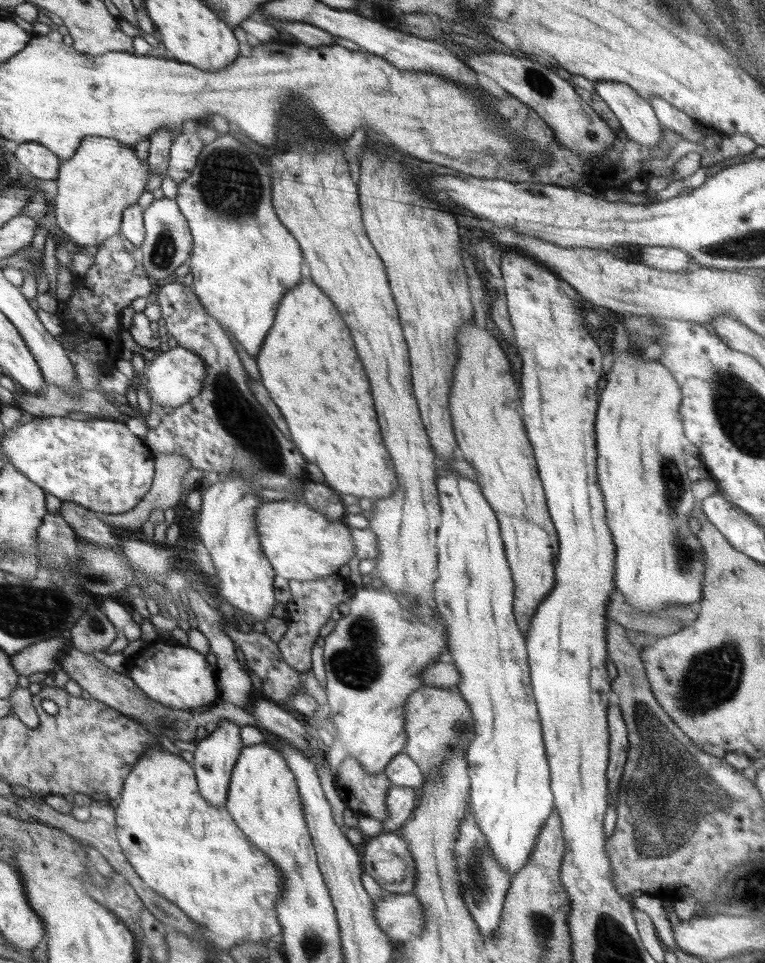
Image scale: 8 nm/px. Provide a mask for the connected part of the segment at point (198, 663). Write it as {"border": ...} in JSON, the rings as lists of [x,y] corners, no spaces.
{"border":[[[165,640],[154,641],[144,654],[136,657],[128,675],[152,700],[178,710],[199,711],[215,704],[220,698],[216,666],[208,663],[206,655],[189,645],[173,647],[166,645]]]}

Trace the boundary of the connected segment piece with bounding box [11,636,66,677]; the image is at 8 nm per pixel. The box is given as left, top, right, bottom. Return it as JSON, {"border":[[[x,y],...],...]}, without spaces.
{"border":[[[61,636],[50,637],[11,655],[11,660],[20,676],[27,677],[35,672],[46,673],[57,666],[57,656],[65,648],[64,639]]]}

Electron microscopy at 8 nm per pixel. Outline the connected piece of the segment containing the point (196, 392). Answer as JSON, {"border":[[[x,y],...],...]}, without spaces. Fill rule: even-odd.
{"border":[[[176,346],[168,352],[157,354],[154,359],[149,361],[150,365],[147,367],[146,359],[139,353],[134,354],[131,362],[135,370],[135,380],[132,384],[136,387],[146,384],[151,402],[154,401],[168,411],[181,407],[190,399],[199,397],[207,377],[208,364],[205,363],[205,360],[198,353],[182,348],[182,346]]]}

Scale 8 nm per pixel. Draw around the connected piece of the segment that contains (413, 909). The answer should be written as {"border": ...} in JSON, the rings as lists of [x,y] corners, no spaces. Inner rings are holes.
{"border":[[[391,894],[381,900],[373,899],[376,924],[399,943],[416,939],[423,932],[425,910],[413,894]]]}

